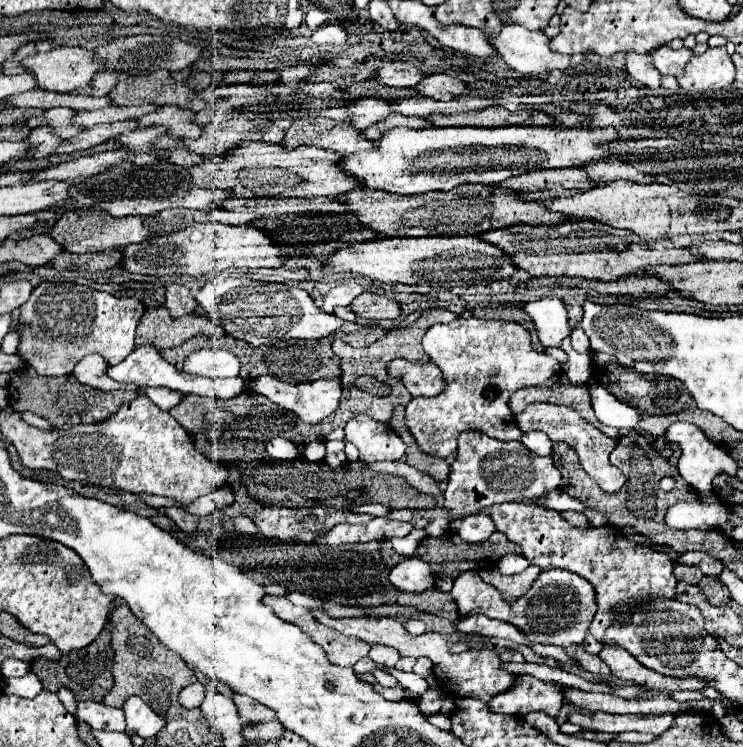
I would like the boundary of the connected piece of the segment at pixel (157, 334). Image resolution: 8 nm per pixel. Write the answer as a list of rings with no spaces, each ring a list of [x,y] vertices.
[[[155,307],[147,309],[141,317],[137,325],[135,347],[153,345],[155,349],[169,349],[197,335],[223,337],[223,329],[215,325],[207,315],[191,313],[173,321],[165,307]]]

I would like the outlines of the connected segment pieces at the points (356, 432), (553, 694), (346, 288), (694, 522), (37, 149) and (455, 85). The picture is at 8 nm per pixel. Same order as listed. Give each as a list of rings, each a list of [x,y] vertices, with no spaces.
[[[367,415],[353,417],[345,425],[345,439],[359,449],[361,461],[365,463],[399,461],[405,455],[405,443],[391,425],[379,423]]]
[[[517,675],[515,685],[505,693],[495,695],[489,703],[493,713],[523,717],[533,711],[545,711],[551,717],[557,717],[563,705],[563,691],[557,683],[545,683],[531,675]]]
[[[343,281],[339,287],[331,289],[323,299],[323,309],[327,313],[333,313],[335,307],[347,307],[363,289],[355,285],[353,281]]]
[[[679,501],[669,507],[665,521],[673,529],[697,529],[701,525],[717,527],[727,521],[727,507],[721,501]]]
[[[47,127],[33,129],[25,141],[29,143],[29,155],[33,159],[41,159],[41,157],[51,155],[55,151],[55,147],[61,143],[61,139],[55,137]]]
[[[447,73],[427,75],[427,77],[423,77],[423,81],[419,81],[415,85],[415,91],[419,95],[439,99],[439,101],[451,101],[451,99],[459,97],[465,89],[467,89],[465,83],[457,81],[455,75],[447,75]]]

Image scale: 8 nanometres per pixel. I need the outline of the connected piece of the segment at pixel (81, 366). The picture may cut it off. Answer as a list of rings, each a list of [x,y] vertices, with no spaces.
[[[91,353],[91,355],[83,357],[83,359],[77,363],[73,375],[75,375],[81,383],[91,385],[91,387],[101,389],[101,391],[117,391],[117,389],[121,389],[121,391],[135,391],[135,389],[137,389],[137,387],[129,385],[129,383],[117,383],[117,381],[113,381],[111,377],[107,377],[105,369],[107,369],[107,363],[103,361],[103,357]]]

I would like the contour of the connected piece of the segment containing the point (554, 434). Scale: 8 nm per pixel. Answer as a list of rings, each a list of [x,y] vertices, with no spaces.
[[[531,403],[527,405],[527,409],[515,417],[517,427],[525,433],[525,431],[543,431],[549,435],[551,441],[563,441],[567,445],[571,445],[581,461],[581,467],[587,471],[589,477],[593,477],[597,481],[597,485],[605,491],[619,491],[625,483],[623,473],[619,473],[619,469],[615,469],[609,463],[609,455],[611,451],[617,447],[617,439],[611,439],[607,435],[603,435],[597,427],[591,427],[587,421],[583,421],[579,417],[579,413],[567,405],[553,405],[553,403]]]

